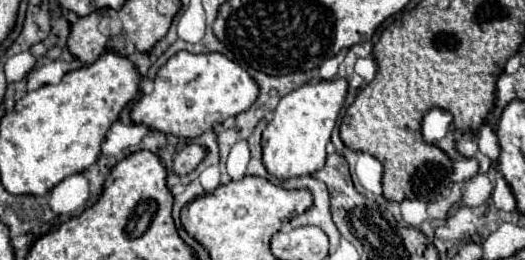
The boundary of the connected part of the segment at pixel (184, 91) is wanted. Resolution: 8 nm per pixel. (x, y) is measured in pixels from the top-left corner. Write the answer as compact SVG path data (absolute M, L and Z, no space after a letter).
M180 51L168 59L154 79L154 89L132 109L132 121L174 137L200 137L204 131L246 111L258 97L256 79L222 53L194 55Z

